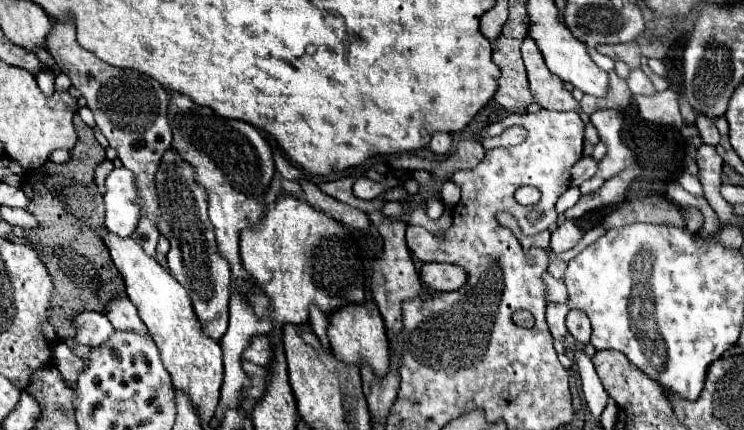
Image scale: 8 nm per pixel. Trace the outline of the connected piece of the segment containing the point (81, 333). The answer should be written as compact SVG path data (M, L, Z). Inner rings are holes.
M79 312L71 322L77 330L75 340L87 346L103 344L103 340L107 340L107 336L113 332L111 322L101 312Z

